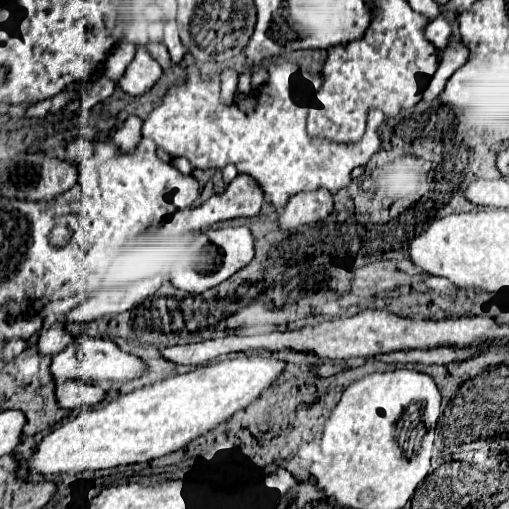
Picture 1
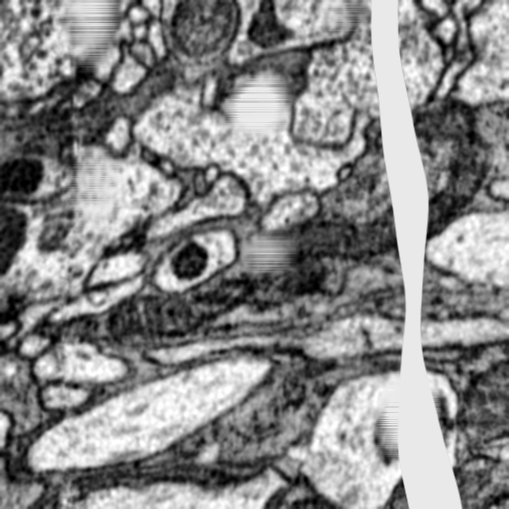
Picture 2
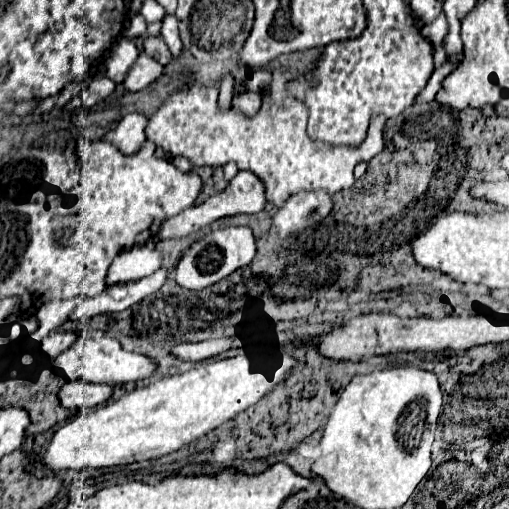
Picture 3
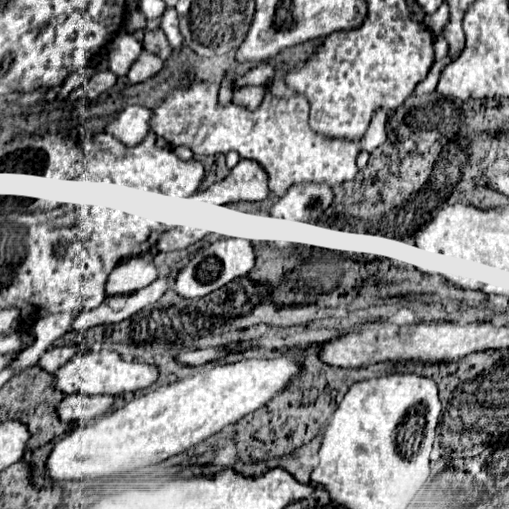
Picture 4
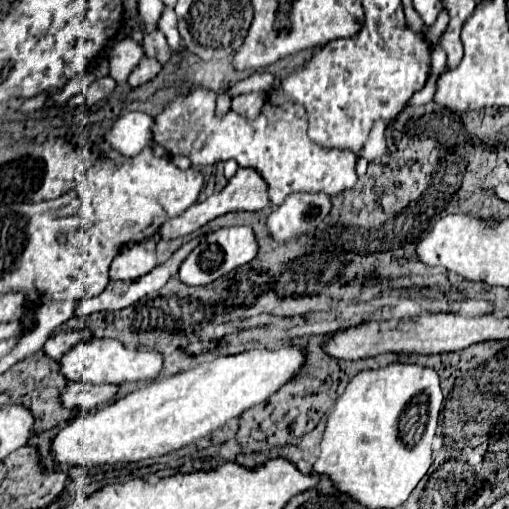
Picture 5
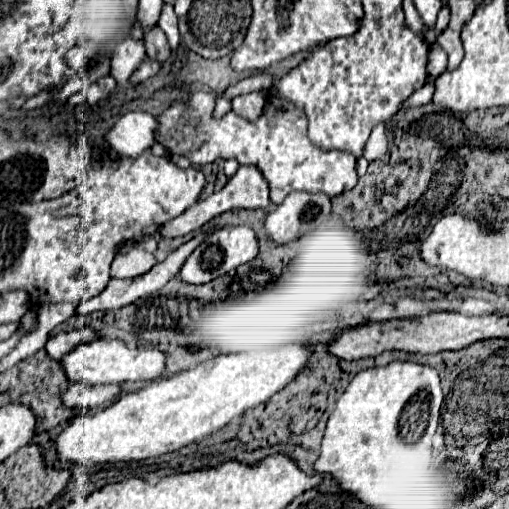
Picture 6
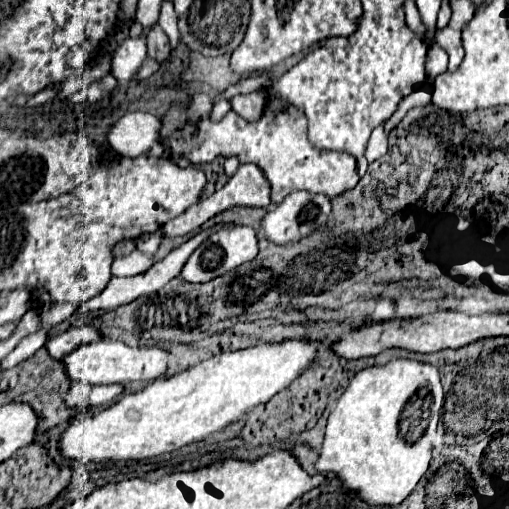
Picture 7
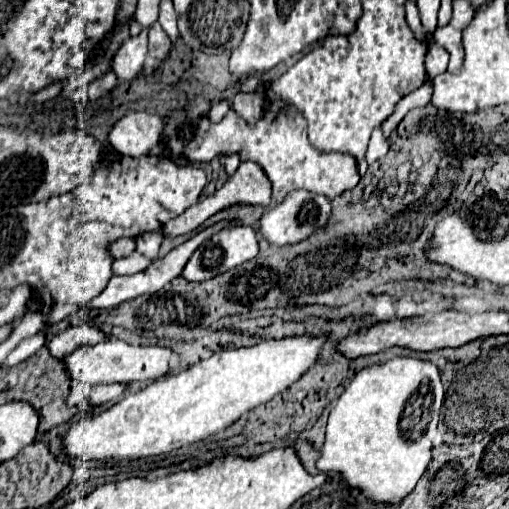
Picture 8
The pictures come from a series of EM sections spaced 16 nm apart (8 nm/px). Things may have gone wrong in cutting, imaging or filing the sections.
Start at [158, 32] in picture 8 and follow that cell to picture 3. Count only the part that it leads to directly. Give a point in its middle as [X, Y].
[155, 47]

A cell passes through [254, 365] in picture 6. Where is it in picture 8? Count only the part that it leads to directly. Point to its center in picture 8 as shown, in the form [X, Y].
[180, 410]

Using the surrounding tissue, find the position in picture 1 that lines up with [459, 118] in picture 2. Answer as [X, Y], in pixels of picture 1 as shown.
[444, 120]

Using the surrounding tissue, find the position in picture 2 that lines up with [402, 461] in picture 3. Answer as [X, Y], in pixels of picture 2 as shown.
[383, 463]

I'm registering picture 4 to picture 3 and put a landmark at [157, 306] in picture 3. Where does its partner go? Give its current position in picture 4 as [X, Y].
[155, 317]

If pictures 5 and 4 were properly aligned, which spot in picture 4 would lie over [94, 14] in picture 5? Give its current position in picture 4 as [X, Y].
[95, 8]

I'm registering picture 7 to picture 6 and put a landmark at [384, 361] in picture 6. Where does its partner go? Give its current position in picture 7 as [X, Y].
[384, 361]

